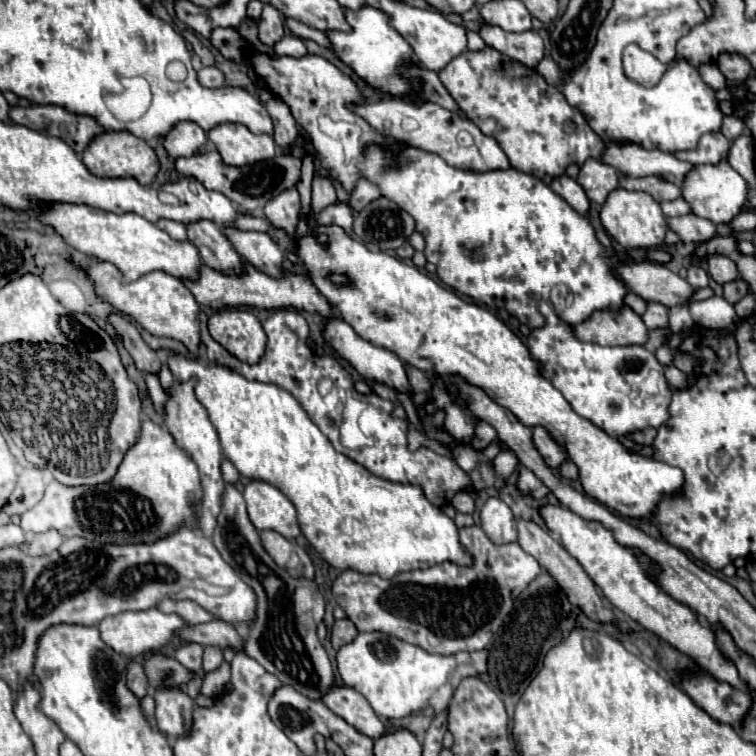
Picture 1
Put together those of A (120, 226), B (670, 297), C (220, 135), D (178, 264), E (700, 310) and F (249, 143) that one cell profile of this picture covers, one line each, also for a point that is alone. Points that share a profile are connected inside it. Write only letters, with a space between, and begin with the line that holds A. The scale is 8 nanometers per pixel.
A D
B
C F
E

